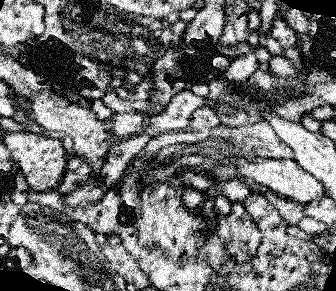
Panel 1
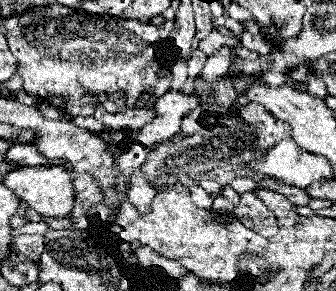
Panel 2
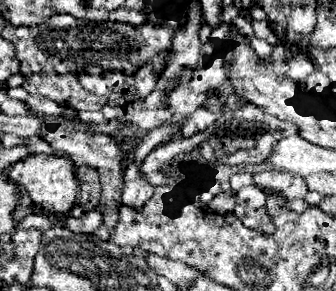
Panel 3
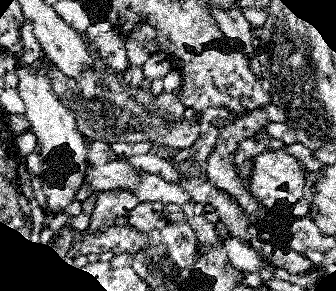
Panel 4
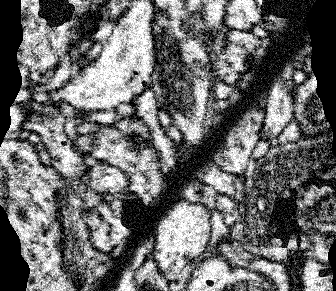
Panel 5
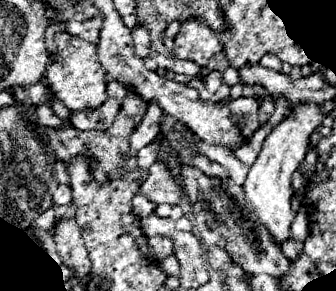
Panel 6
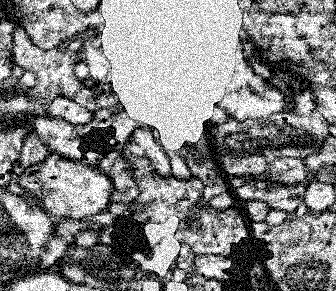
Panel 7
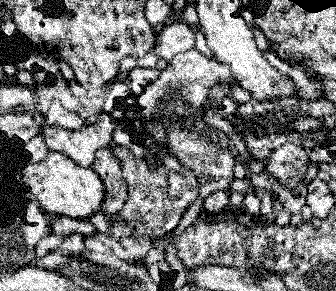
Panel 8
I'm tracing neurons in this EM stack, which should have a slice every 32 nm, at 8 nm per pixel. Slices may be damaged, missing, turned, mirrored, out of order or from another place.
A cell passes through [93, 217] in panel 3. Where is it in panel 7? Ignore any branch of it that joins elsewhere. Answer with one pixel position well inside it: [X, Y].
[86, 239]

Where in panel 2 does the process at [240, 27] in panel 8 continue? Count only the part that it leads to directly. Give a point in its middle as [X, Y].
[312, 125]

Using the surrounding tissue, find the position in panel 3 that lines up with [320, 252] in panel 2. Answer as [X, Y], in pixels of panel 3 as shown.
[315, 259]

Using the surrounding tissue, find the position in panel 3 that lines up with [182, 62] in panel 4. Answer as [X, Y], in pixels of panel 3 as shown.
[204, 218]

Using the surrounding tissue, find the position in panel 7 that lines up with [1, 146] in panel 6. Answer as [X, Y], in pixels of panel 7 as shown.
[91, 289]

